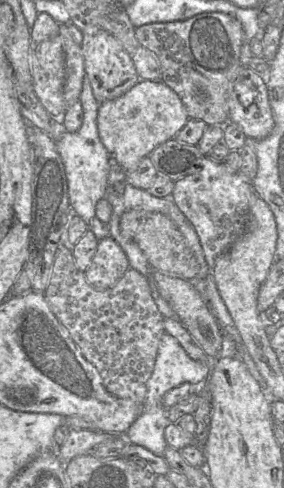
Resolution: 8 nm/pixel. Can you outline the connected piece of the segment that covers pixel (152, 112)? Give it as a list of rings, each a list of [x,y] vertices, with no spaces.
[[[139,80],[137,84],[135,84],[129,91],[127,91],[121,97],[113,99],[113,100],[107,100],[105,102],[100,103],[99,109],[98,109],[97,126],[98,126],[100,140],[105,146],[105,148],[107,149],[107,151],[109,152],[110,156],[116,159],[118,165],[124,171],[132,171],[137,167],[140,160],[143,159],[144,157],[148,157],[150,153],[158,145],[166,142],[167,140],[175,138],[177,133],[185,126],[188,120],[189,120],[189,117],[187,114],[187,110],[181,98],[172,88],[166,85],[163,81]]]

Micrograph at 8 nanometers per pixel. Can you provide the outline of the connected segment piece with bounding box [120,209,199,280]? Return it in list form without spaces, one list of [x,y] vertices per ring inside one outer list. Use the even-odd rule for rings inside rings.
[[[130,209],[121,216],[120,231],[125,238],[138,245],[154,270],[181,274],[187,280],[196,278],[199,264],[186,238],[166,215],[143,209]]]

